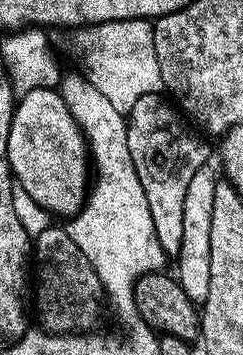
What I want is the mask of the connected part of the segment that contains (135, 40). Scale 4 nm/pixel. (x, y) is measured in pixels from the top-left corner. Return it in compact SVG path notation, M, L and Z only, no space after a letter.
M147 19L99 22L81 27L73 34L82 58L84 76L108 99L108 104L128 116L140 96L161 93L164 88L156 60L154 27Z

